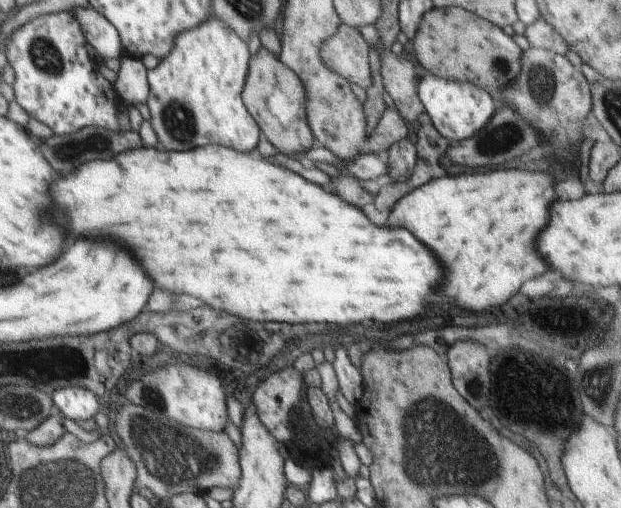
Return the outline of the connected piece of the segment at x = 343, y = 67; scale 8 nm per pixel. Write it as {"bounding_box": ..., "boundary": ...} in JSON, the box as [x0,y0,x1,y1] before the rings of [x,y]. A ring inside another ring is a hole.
{"bounding_box":[320,23,371,83],"boundary":[[[340,23],[335,34],[331,38],[327,38],[324,44],[321,44],[320,57],[321,62],[325,62],[331,72],[339,74],[345,80],[353,83],[359,78],[363,82],[369,82],[371,70],[369,70],[369,62],[367,62],[367,44],[363,42],[363,38],[359,36],[356,28]]]}

